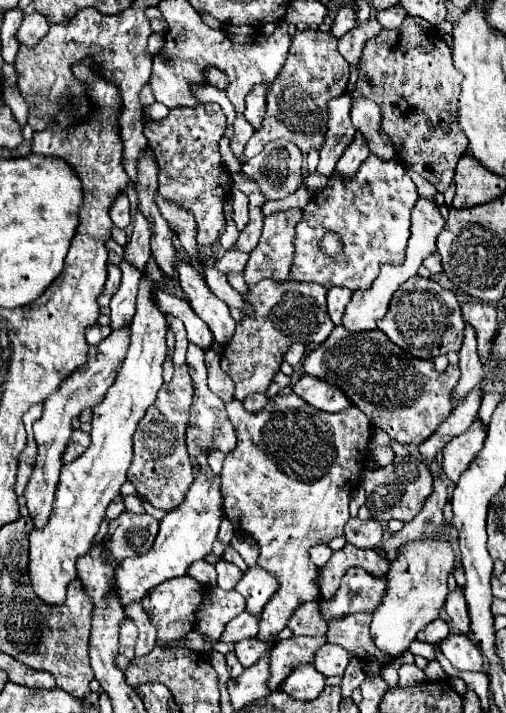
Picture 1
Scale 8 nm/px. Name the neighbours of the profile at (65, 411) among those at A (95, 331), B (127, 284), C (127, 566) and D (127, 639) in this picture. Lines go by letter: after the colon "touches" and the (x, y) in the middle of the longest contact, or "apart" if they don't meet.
A: touches (101, 340)
B: touches (120, 328)
C: apart
D: apart

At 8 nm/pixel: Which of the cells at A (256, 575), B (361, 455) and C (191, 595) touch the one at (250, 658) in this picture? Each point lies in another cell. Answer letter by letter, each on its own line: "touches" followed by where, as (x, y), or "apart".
A: apart
B: touches (262, 641)
C: apart

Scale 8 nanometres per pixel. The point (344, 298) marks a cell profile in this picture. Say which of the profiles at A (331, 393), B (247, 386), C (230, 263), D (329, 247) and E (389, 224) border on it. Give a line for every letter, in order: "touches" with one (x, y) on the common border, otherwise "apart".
A: apart
B: touches (327, 309)
C: apart
D: apart
E: touches (341, 286)

